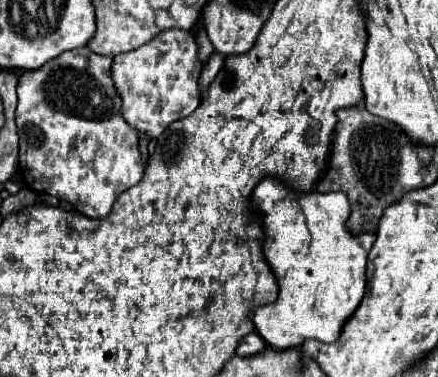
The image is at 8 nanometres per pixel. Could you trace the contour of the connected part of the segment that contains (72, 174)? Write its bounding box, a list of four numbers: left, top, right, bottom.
[16,46,144,218]

